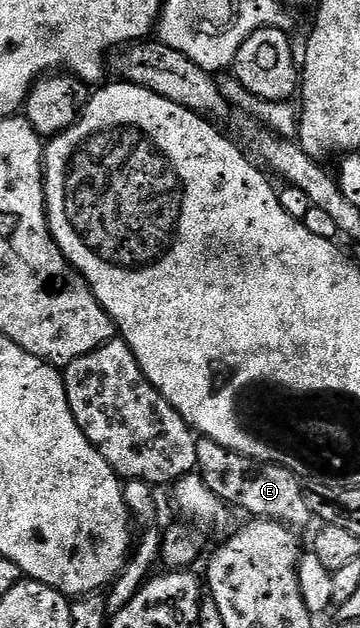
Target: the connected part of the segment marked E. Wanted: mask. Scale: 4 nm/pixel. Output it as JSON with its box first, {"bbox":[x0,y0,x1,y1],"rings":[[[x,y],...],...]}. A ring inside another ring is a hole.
{"bbox":[195,439,313,527],"rings":[[[206,439],[196,440],[197,457],[195,468],[199,478],[228,506],[251,513],[252,518],[264,521],[281,521],[288,527],[307,525],[313,521],[313,514],[305,504],[304,482],[293,471],[283,466],[263,464],[241,454],[227,450],[225,445]]]}

